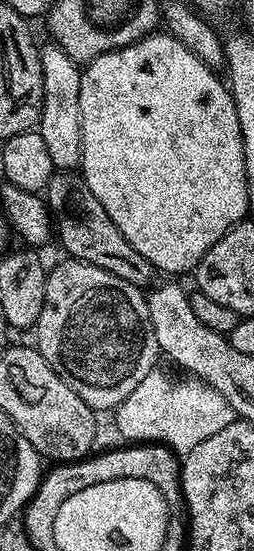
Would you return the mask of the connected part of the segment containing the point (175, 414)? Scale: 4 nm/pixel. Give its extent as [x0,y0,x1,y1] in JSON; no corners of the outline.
[115,369,234,455]

